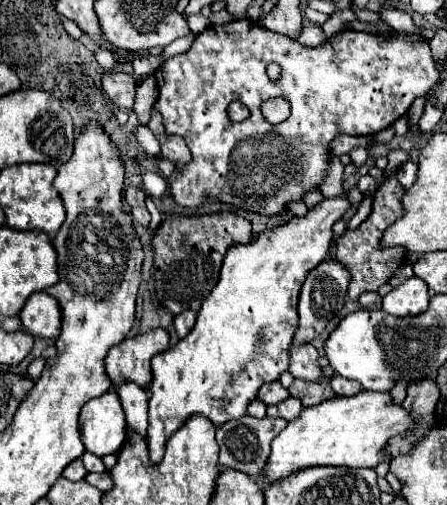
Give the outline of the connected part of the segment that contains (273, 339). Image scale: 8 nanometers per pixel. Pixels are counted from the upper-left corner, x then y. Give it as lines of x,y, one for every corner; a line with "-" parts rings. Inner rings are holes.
340,195
340,197
324,197
318,205
310,207
306,215
302,217
292,217
290,221
274,227
274,229
266,229
262,233
258,233
250,243
236,243
228,249
226,257
224,257
224,265
220,269
220,279
216,283
216,287
212,289
212,293
208,295
208,299
202,303
200,311
198,311
198,317
196,317
196,325
194,329
172,349
166,349
164,353
158,353
154,355
152,359
152,371
154,371
154,379
152,379
152,385
150,385
150,391
152,391
152,399
148,401
150,409
148,409
148,433
146,433
146,441
148,441
148,449
150,449
150,459
152,463
160,463
162,455
164,455
164,443
166,439
194,413
204,413
214,425
222,425
230,419
238,419
246,413
246,407
248,403
256,397
256,391
262,383
272,383
278,379
280,373
284,373
288,369
288,349
290,349
290,343
292,343
292,337
294,337
294,331
298,327
298,311
296,311
296,305
298,305
298,295
300,295
300,287
304,283
304,275
316,267
320,261
326,259
328,255
328,249
330,249
330,243
332,243
332,225
344,215
344,211
350,207
350,199
348,195

